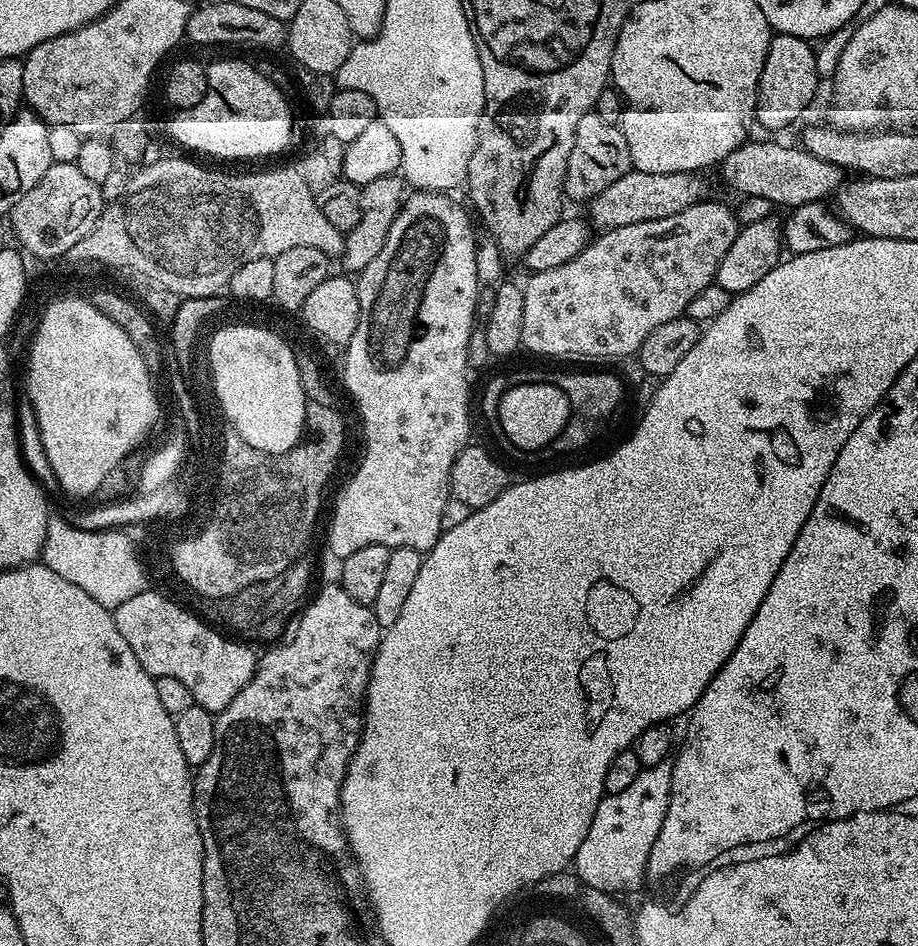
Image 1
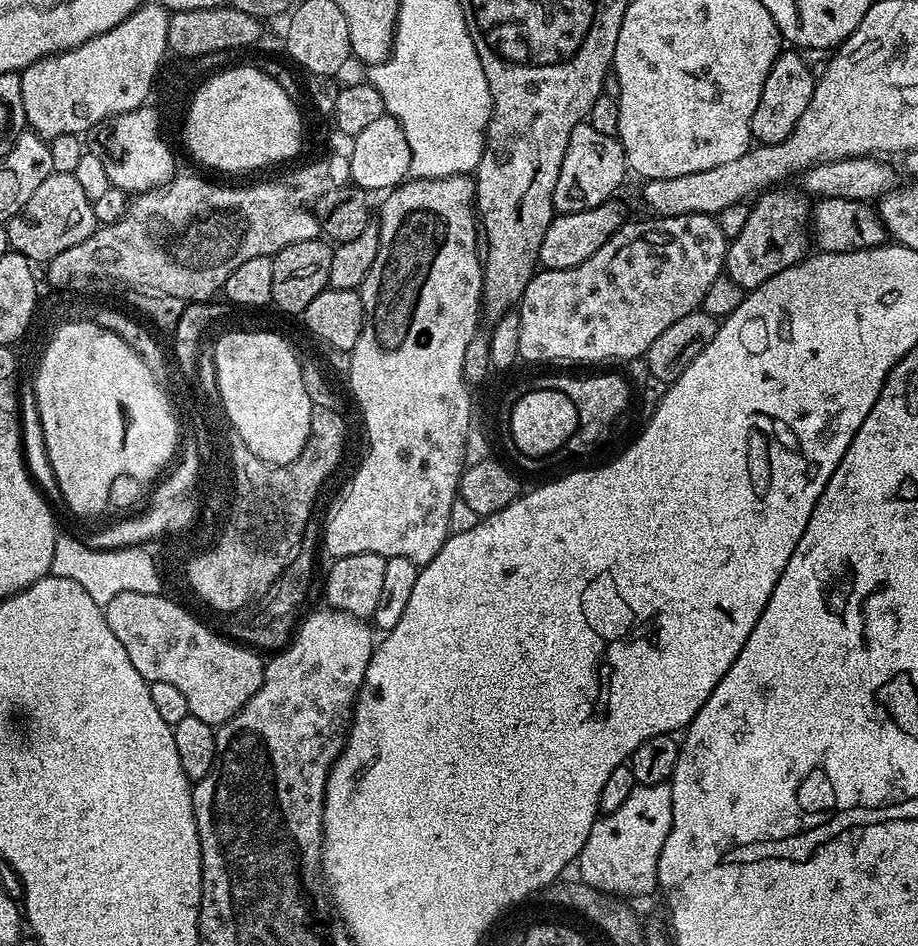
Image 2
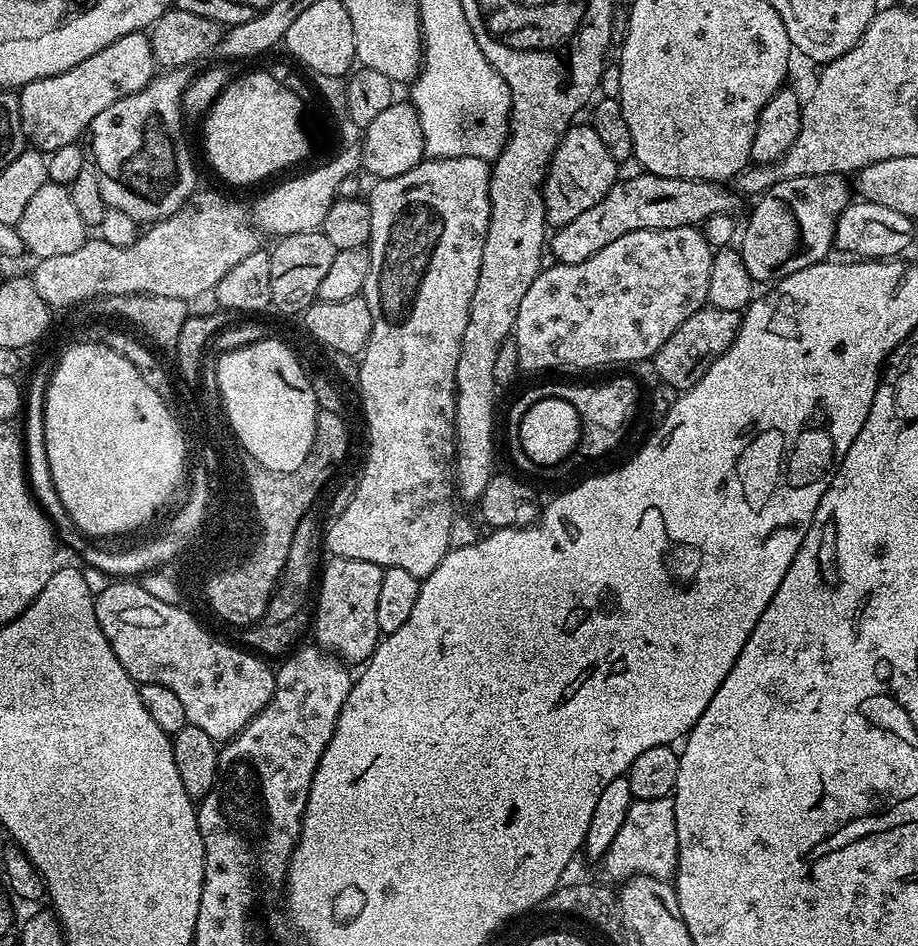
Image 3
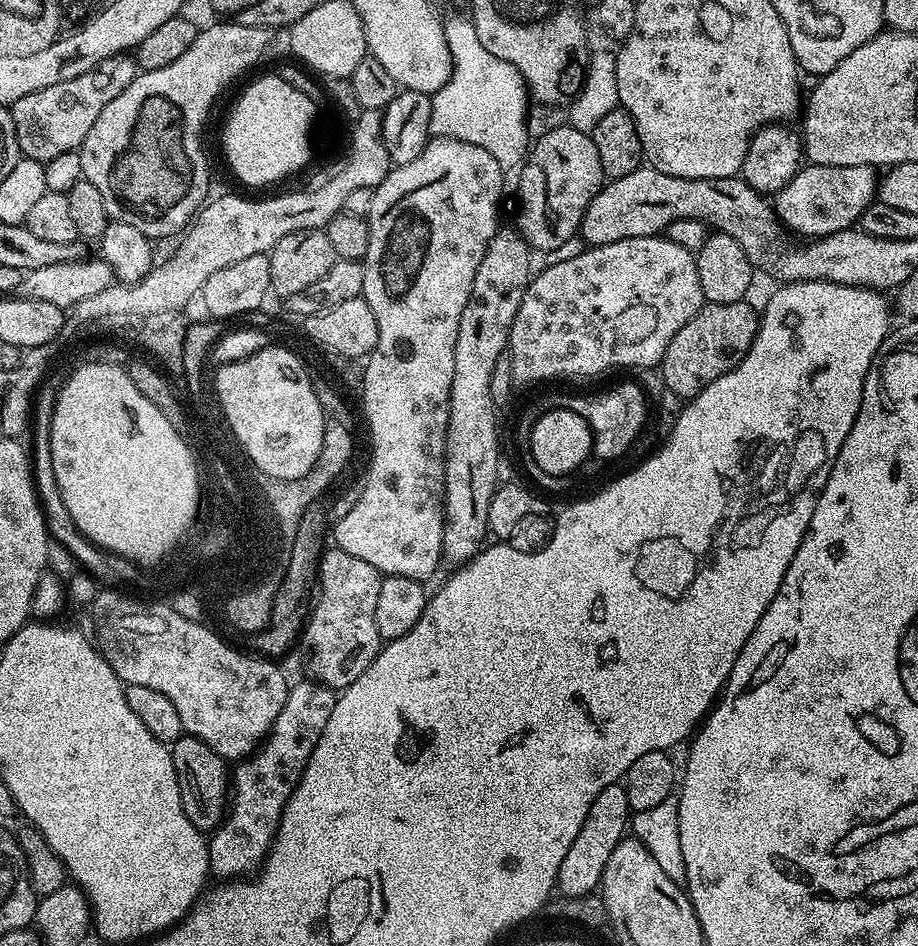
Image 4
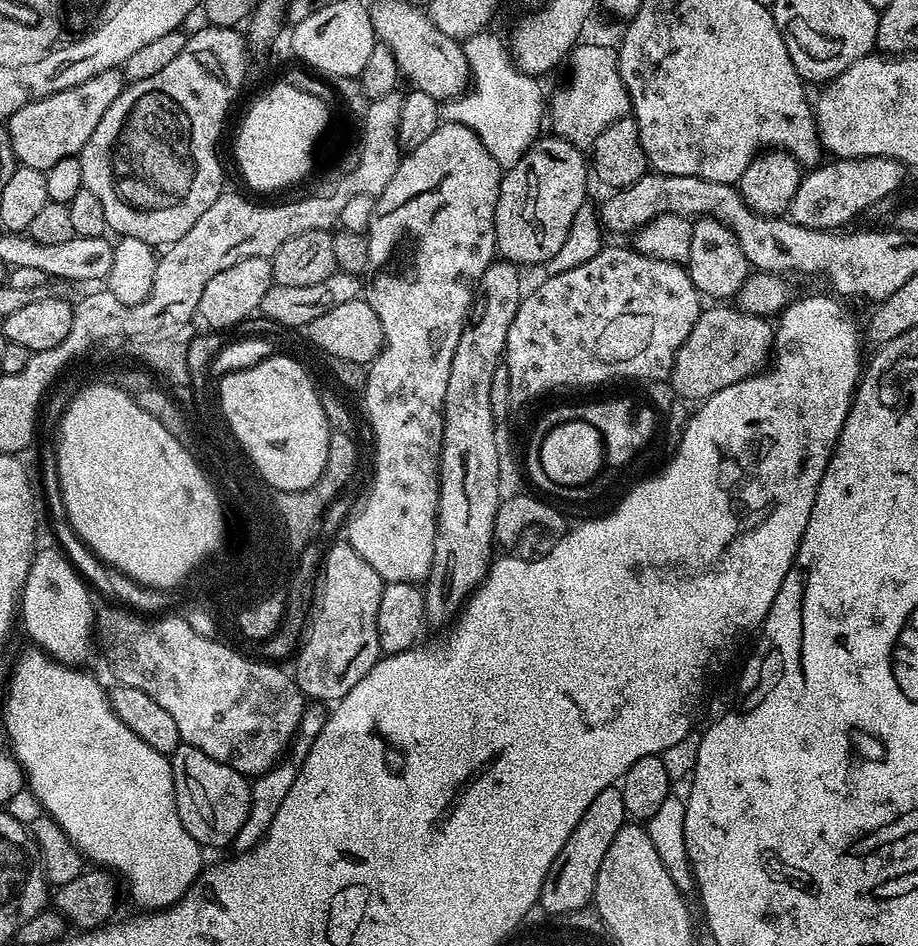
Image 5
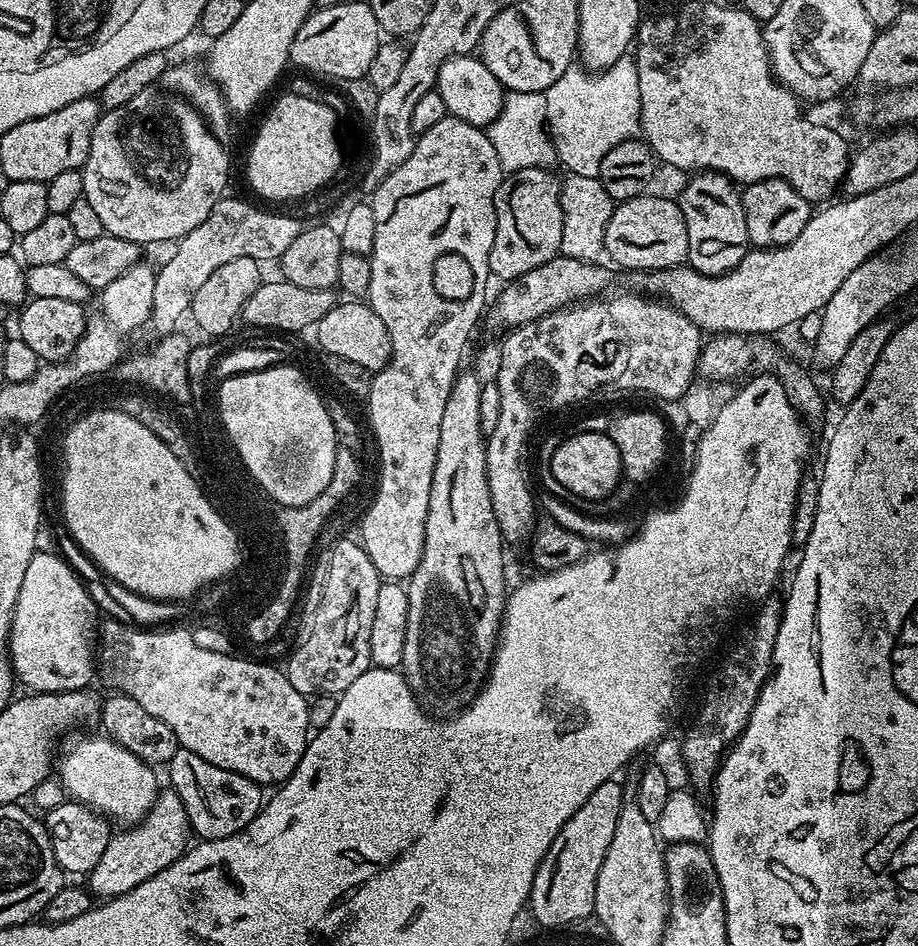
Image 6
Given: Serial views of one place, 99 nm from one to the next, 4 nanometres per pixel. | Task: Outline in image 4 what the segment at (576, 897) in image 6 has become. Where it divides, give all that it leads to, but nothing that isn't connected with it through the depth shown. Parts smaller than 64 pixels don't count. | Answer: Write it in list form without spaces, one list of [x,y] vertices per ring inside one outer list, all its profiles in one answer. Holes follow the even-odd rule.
[[[623,783],[611,784],[594,798],[590,806],[590,814],[586,814],[586,822],[582,822],[582,830],[578,830],[578,838],[574,838],[574,846],[562,858],[562,866],[558,866],[558,878],[555,891],[561,897],[569,898],[574,895],[583,895],[600,887],[600,879],[604,873],[606,862],[610,862],[610,854],[624,839],[630,828],[630,809],[626,790]]]

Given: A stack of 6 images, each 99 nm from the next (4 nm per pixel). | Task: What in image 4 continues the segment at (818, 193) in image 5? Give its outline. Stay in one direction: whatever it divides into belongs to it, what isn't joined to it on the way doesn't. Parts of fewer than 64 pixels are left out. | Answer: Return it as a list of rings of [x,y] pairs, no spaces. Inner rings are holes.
[[[808,164],[801,167],[788,185],[781,192],[775,193],[774,211],[780,217],[781,225],[792,232],[804,236],[800,238],[815,238],[829,236],[841,232],[843,228],[851,228],[859,221],[865,210],[870,207],[878,196],[878,172],[871,164],[866,166],[822,166]]]

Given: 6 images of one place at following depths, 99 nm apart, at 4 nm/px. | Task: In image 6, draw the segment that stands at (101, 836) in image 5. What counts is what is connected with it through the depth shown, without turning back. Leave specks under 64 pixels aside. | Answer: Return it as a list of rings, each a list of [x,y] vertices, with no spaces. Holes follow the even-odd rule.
[[[100,736],[78,745],[61,764],[59,761],[60,780],[73,801],[89,806],[105,817],[114,816],[121,820],[121,825],[138,824],[151,808],[158,791],[153,765],[142,763],[125,748]]]

